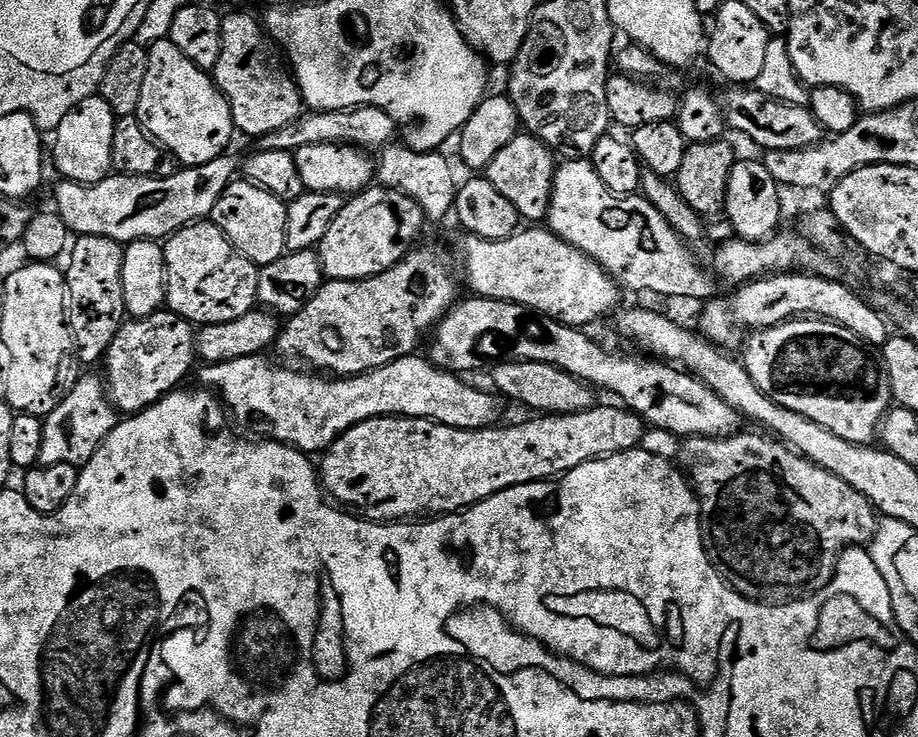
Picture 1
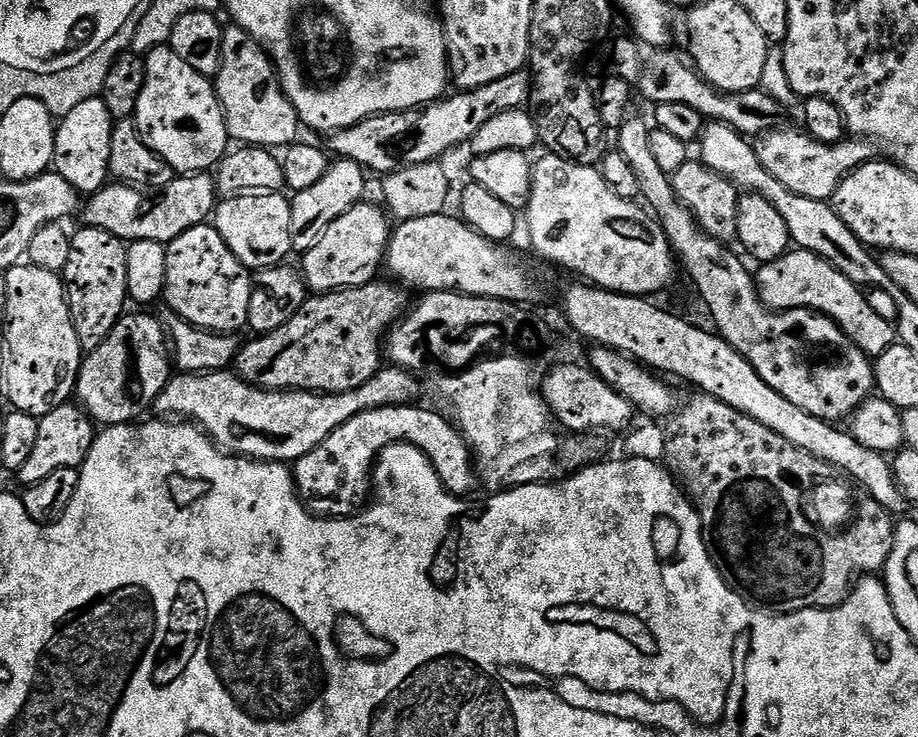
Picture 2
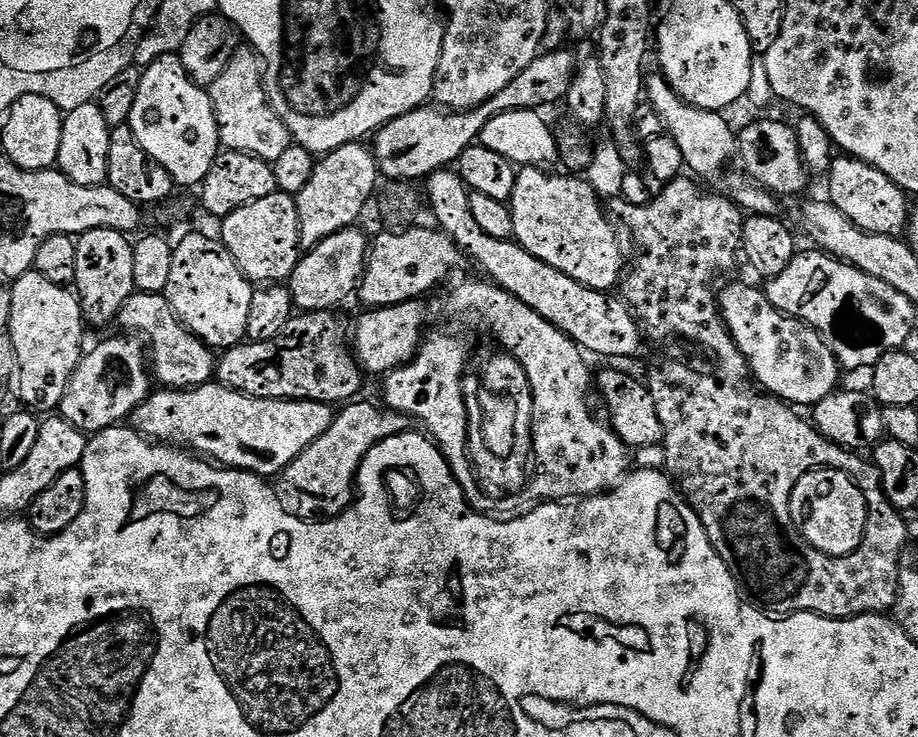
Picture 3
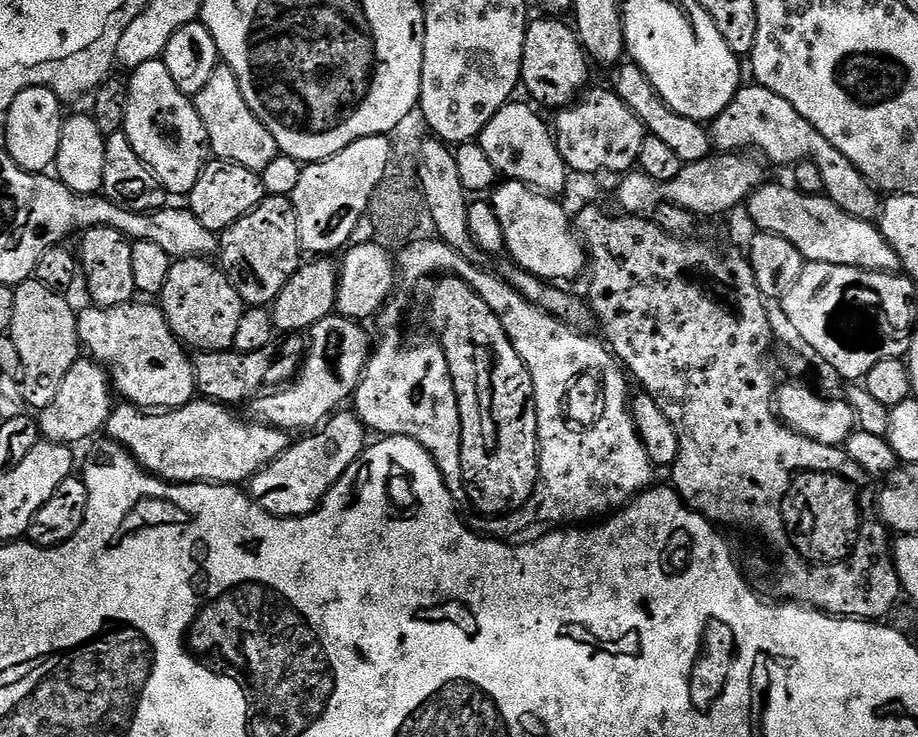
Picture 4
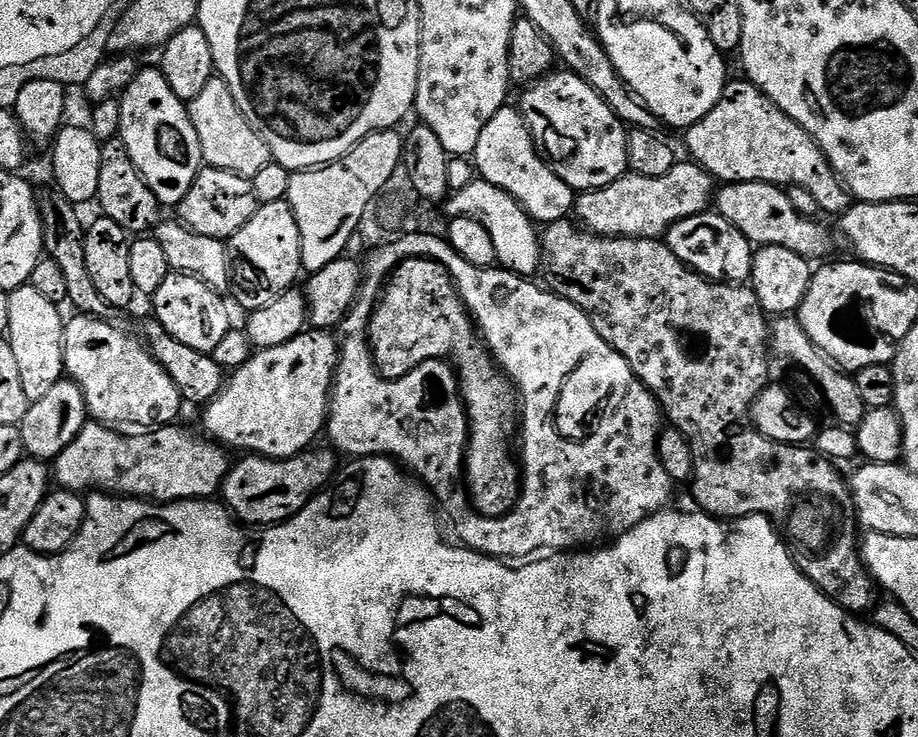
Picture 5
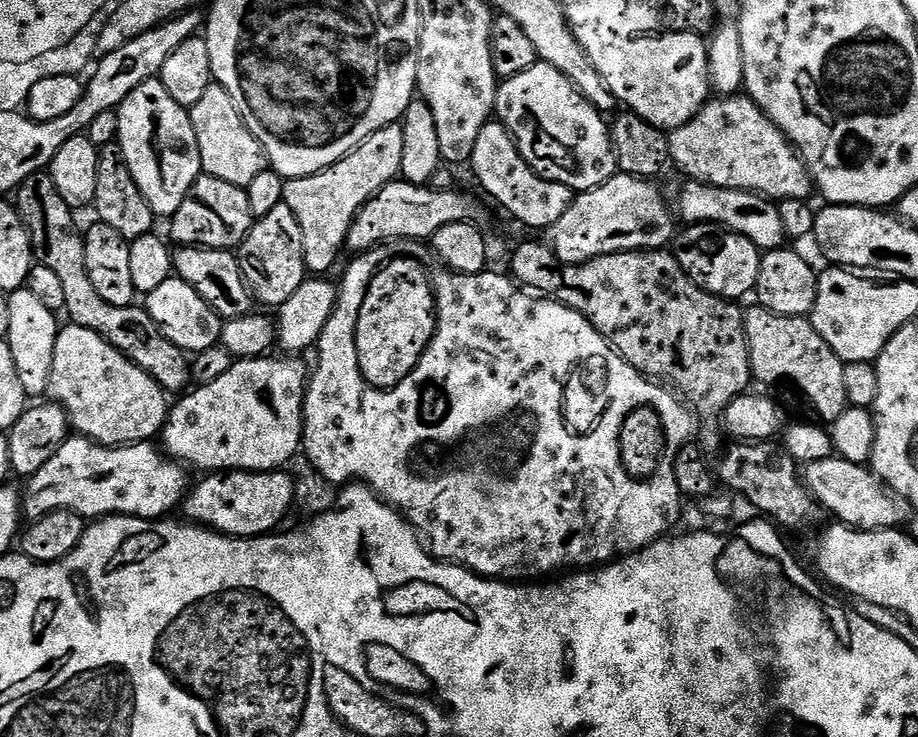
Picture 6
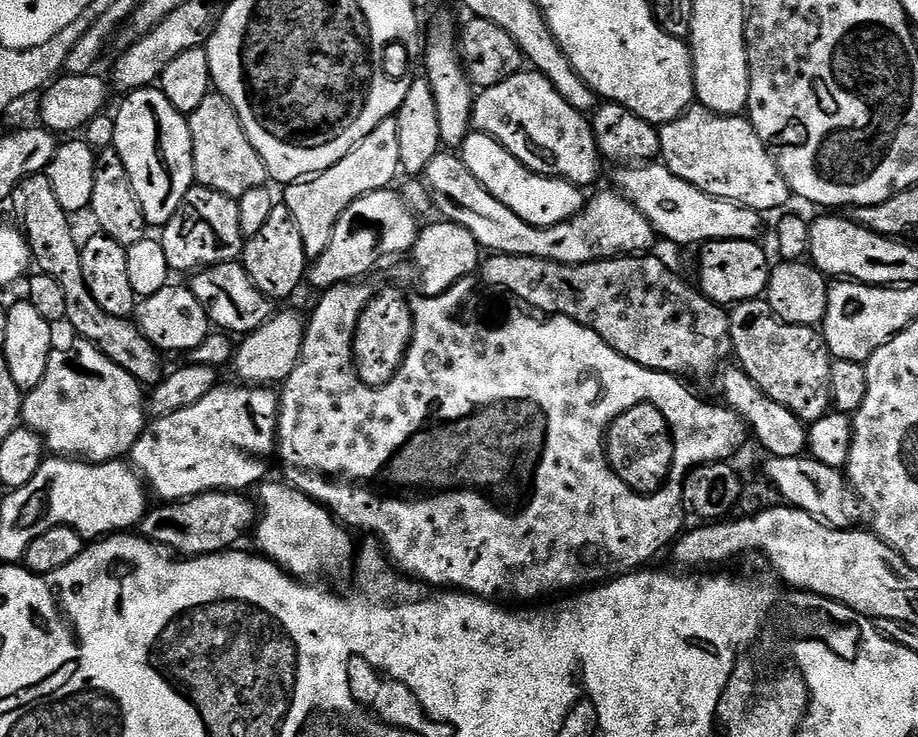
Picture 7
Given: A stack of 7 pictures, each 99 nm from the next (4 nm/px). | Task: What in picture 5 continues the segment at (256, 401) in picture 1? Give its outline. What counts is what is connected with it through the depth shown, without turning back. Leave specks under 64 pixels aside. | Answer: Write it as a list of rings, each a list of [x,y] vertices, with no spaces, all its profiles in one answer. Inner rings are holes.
[[[99,422],[84,424],[78,438],[54,461],[55,483],[57,480],[57,485],[69,492],[84,494],[100,489],[153,502],[215,497],[228,477],[229,453],[211,438],[199,440],[194,433],[176,427],[156,426],[136,434],[140,436],[123,436],[123,431],[112,426]]]

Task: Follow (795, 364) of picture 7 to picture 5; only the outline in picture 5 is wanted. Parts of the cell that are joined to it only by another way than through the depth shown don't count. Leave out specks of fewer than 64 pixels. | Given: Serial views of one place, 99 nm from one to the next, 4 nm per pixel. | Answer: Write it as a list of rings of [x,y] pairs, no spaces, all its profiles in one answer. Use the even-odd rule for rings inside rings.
[[[795,315],[778,316],[770,324],[770,348],[784,360],[793,360],[806,375],[812,376],[814,383],[820,387],[822,395],[828,399],[830,407],[836,411],[837,425],[853,430],[860,427],[864,421],[865,407],[862,402],[862,394],[858,394],[858,386],[855,379],[845,372],[840,365],[833,362],[828,355],[806,334],[806,330],[800,325],[799,319]]]

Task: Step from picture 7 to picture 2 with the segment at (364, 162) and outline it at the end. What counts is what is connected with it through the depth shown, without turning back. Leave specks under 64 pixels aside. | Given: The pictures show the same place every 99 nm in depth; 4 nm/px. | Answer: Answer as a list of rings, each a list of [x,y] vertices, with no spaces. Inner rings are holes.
[[[337,159],[335,162],[329,163],[322,178],[318,178],[318,182],[314,182],[314,186],[310,186],[310,190],[302,190],[291,197],[290,234],[292,235],[293,253],[308,252],[310,246],[314,246],[314,242],[318,242],[318,238],[322,238],[326,226],[330,226],[330,222],[334,222],[334,218],[342,218],[342,214],[346,214],[346,210],[350,210],[365,199],[364,176],[366,177],[365,169],[361,168],[358,162]]]

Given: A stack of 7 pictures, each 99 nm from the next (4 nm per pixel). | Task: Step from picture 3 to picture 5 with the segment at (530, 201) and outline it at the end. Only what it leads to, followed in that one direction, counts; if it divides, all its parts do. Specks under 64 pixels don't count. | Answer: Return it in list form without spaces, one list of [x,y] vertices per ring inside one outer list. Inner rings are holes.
[[[477,178],[470,182],[470,186],[462,186],[462,190],[452,192],[444,206],[445,217],[465,216],[474,218],[476,222],[482,222],[482,226],[486,226],[490,238],[494,238],[494,250],[499,267],[525,278],[537,275],[542,264],[541,233],[532,217],[513,196],[506,194],[506,190]]]

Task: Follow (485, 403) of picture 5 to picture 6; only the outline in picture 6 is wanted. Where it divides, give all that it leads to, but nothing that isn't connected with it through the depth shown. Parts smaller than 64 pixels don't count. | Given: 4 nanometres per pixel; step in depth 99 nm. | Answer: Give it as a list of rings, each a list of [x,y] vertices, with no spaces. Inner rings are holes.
[[[411,258],[388,261],[370,282],[357,322],[358,365],[365,382],[387,390],[400,383],[400,344],[411,358],[424,352],[436,332],[436,295],[425,265]]]

